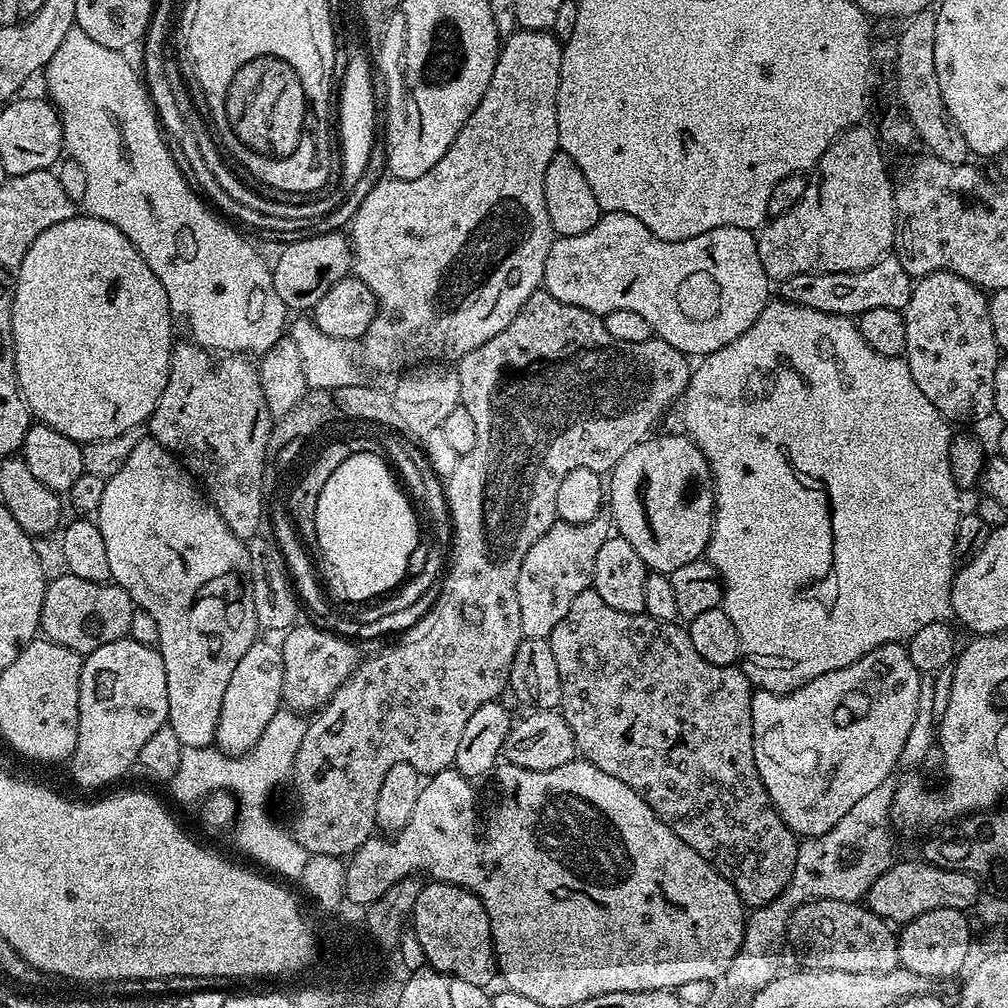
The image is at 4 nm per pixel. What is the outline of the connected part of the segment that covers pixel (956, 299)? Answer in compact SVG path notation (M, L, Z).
M932 272L913 283L910 302L902 311L906 322L904 356L914 382L918 382L918 390L922 390L922 394L934 402L934 406L949 422L957 420L960 424L972 424L975 420L991 417L994 413L994 370L998 370L1002 349L994 342L985 289L970 283L957 272Z

